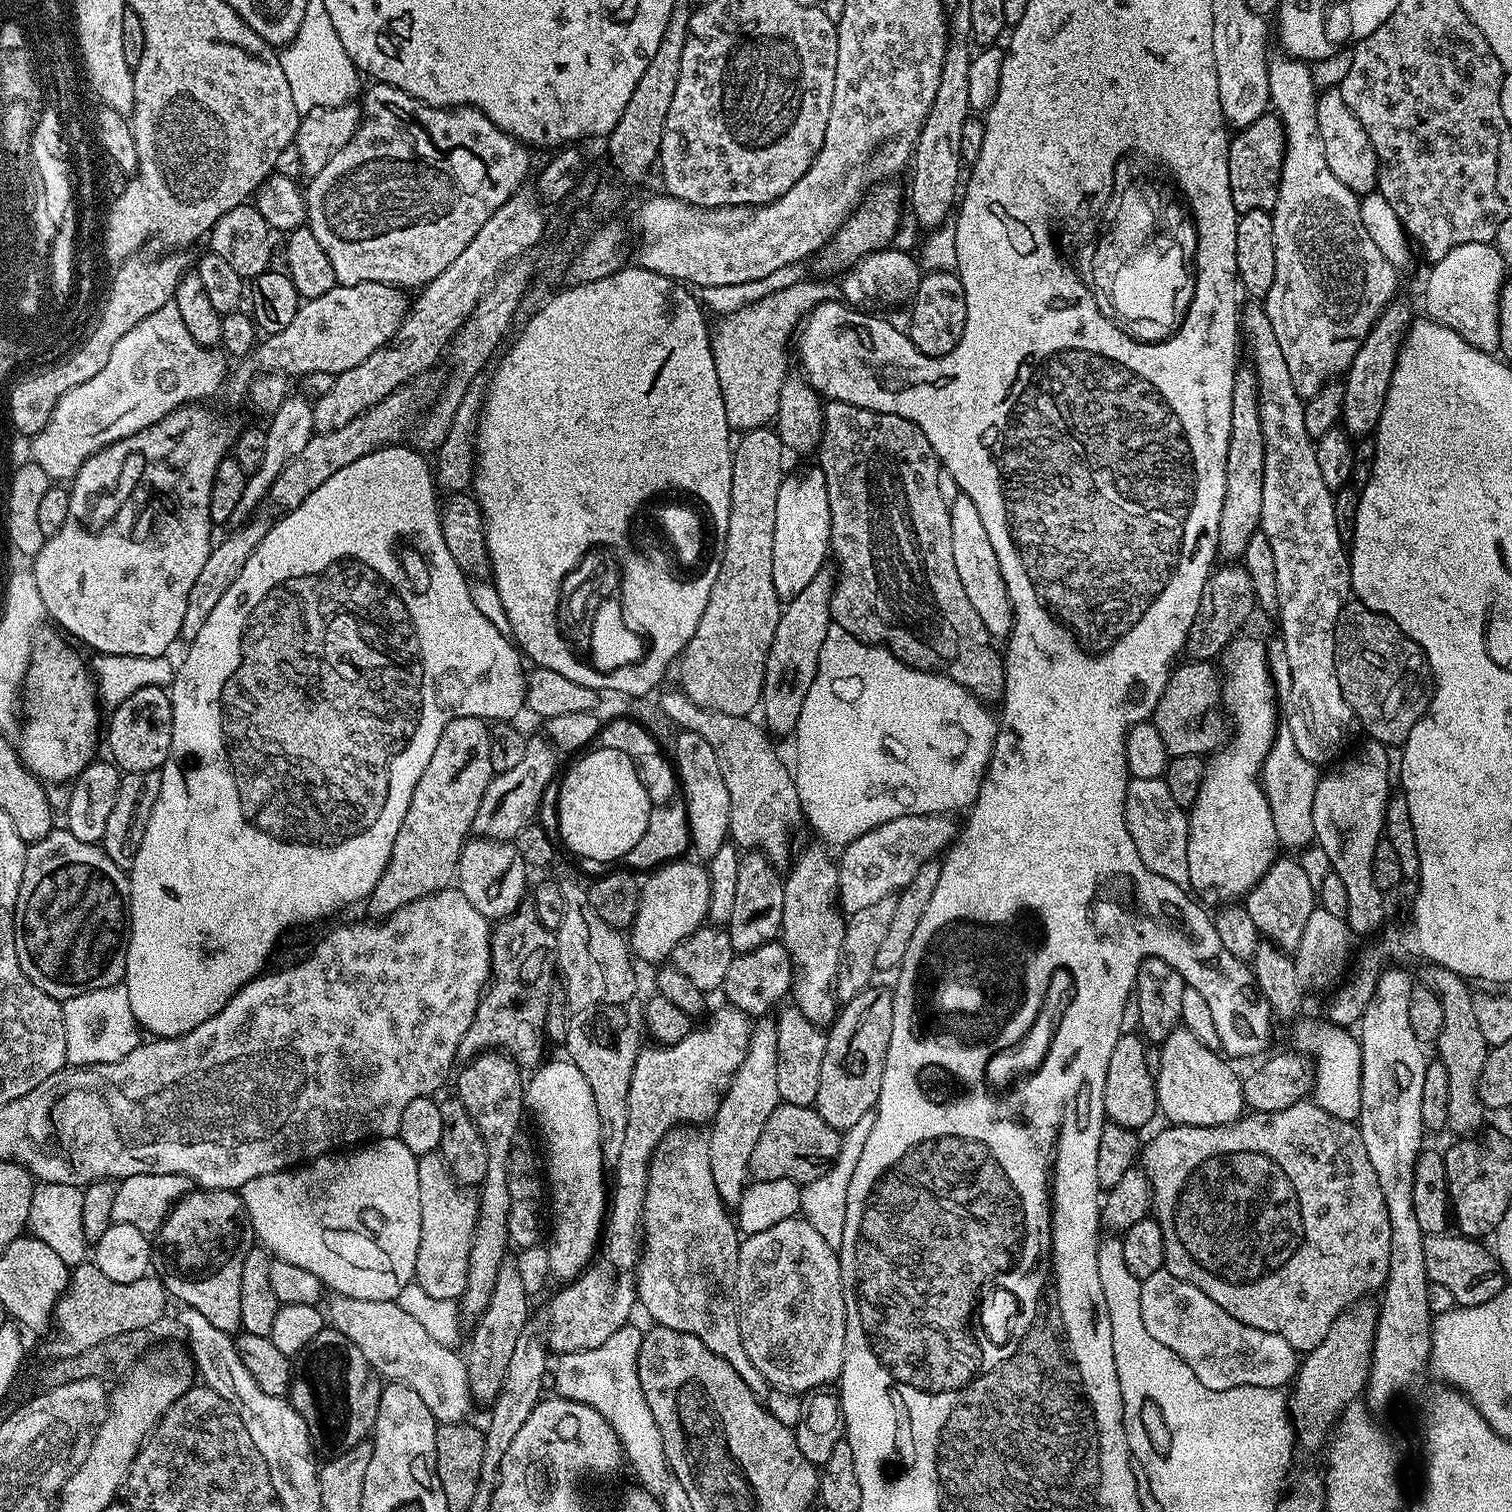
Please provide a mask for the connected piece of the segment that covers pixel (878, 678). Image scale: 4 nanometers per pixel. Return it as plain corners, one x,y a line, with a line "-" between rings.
831,627
828,629
826,634
826,642
822,642
822,654
818,658
818,670
816,671
816,677
814,682
810,686
810,694
806,694
806,702
802,702
802,714
798,718
798,726
794,733
794,741
796,740
796,764
794,763
794,775
796,777
796,789
798,790
798,798
800,799
800,810
803,819
808,820
808,824
817,832
819,839
823,841
825,845
833,846
832,844
837,844
837,846
843,846
854,842
854,838
858,838
862,834
866,834
870,830
874,830
878,826
882,826
882,822
890,822
894,818
902,818
903,816
913,816
914,814
926,814
927,816
933,814
943,813
945,810
952,810
948,808
964,808
967,809
969,806
975,804
976,795
980,789
980,784
984,780
984,771
988,768
988,763
992,757
992,748
996,745
996,729
998,727
997,717
994,715
987,703
981,700
979,696
974,693
969,692
967,688
964,688
958,682
954,682
945,676
943,672
938,672
935,670
929,670
927,668
911,668
909,664
904,664
901,662
894,653
888,648
885,648
879,644
865,644
864,641
854,638
846,630
842,630
838,627

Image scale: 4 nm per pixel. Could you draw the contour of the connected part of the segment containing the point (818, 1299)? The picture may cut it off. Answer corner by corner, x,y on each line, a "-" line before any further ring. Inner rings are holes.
793,1218
786,1222
778,1222
778,1226
770,1226
770,1230
762,1230
753,1236
744,1236
740,1246
736,1280
736,1308
739,1316
742,1345
749,1354
750,1362
758,1368
769,1385
778,1387
788,1394
803,1394
814,1388
824,1388
831,1382
839,1381
840,1371
844,1365
844,1347
846,1346
846,1306
844,1305
844,1287
840,1281
840,1257
837,1249
832,1248
822,1239
822,1234
810,1226
803,1218

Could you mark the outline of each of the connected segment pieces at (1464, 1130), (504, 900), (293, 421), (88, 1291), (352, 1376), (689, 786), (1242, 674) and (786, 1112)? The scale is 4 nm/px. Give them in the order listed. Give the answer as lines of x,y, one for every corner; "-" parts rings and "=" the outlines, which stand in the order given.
1425,963
1420,972
1419,983
1428,988
1442,1002
1442,1030
1434,1041
1435,1055
1446,1066
1450,1080
1450,1102
1448,1103
1448,1128
1456,1134
1476,1134
1484,1124
1486,1109
1479,1100
1479,1076
1490,1049
1474,1014
1473,989
1465,977
1454,974
1437,964
=
472,838
460,852
456,880
461,894
468,899
470,906
474,906
474,910
478,910
478,914
488,917
489,921
499,922
525,903
530,888
527,871
529,869
522,854
518,854
515,843
=
290,394
285,397
285,400
269,419
265,427
266,445
265,457
262,458
262,463
258,466
258,470
249,473
249,478
246,482
246,487
242,490
241,501
238,502
237,509
231,515
230,522
233,525
241,525
245,523
254,513
252,513
260,502
264,502
268,497
270,486
274,484
274,479
278,478
278,474
282,472
285,466
298,456
299,451
306,446
309,438
315,433
313,426
313,403
302,394
=
95,1262
75,1265
68,1277
68,1289
60,1295
54,1313
56,1337
48,1344
49,1357
73,1356
106,1342
106,1338
118,1338
129,1330
152,1330
164,1316
170,1305
170,1297
164,1282
149,1274
138,1282
113,1282
98,1270
=
325,1326
294,1357
290,1402
306,1422
308,1436
313,1445
321,1453
324,1451
327,1454
339,1454
369,1439
376,1426
381,1387
381,1381
374,1375
366,1358
362,1358
362,1350
358,1350
358,1346
354,1346
354,1342
350,1342
350,1338
346,1338
346,1334
342,1334
337,1328
=
681,731
676,737
674,767
678,773
678,784
682,789
682,797
688,811
691,851
696,851
701,857
696,856
701,861
707,862
730,840
728,834
730,794
726,791
722,770
718,770
718,758
714,754
714,746
710,746
710,742
702,738
702,734
=
1245,634
1241,635
1225,648
1222,653
1223,660
1222,704
1230,721
1230,739
1223,748
1211,753
1210,759
1205,763
1198,798
1187,813
1189,828
1187,865
1190,870
1188,888
1205,905
1208,903
1216,904
1215,906
1236,902
1247,896
1264,873
1266,860
1260,857
1260,808
1262,812
1265,807
1265,797
1259,780
1264,759
1275,740
1278,725
1278,717
1276,718
1278,701
1272,676
1268,671
1265,645
1251,640
=
779,1103
767,1118
749,1158
749,1177
757,1180
792,1180
801,1186
824,1176
840,1152
841,1133
826,1123
815,1107

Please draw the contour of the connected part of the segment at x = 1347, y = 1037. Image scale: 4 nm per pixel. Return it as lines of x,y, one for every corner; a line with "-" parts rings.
1304,1024
1296,1032
1296,1044
1301,1053
1309,1057
1316,1056
1314,1060
1314,1079
1312,1081
1311,1099
1326,1114
1336,1116
1340,1120
1355,1121
1360,1115
1360,1083
1362,1082
1362,1054
1360,1053
1360,1041
1355,1035
1352,1036
1347,1027
1339,1024

